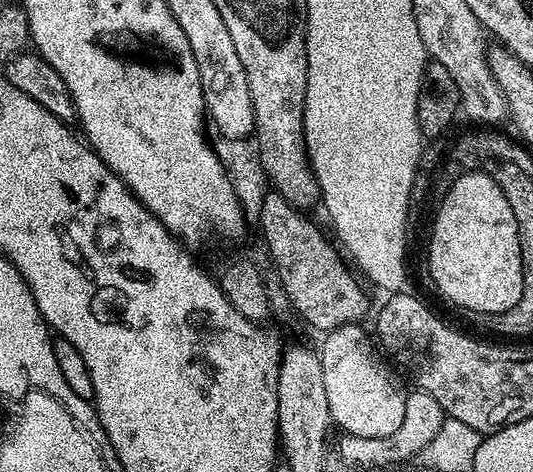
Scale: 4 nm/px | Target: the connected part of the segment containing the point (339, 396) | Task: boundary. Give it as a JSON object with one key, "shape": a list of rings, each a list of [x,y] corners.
{"shape":[[[352,322],[339,325],[323,336],[325,339],[322,347],[320,346],[319,355],[322,379],[325,380],[326,401],[330,406],[331,422],[335,426],[337,424],[342,429],[340,431],[347,436],[364,441],[388,440],[401,429],[406,419],[405,399],[408,393],[394,373],[395,368],[381,353],[371,334],[368,335],[362,328],[364,327],[361,324]]]}

